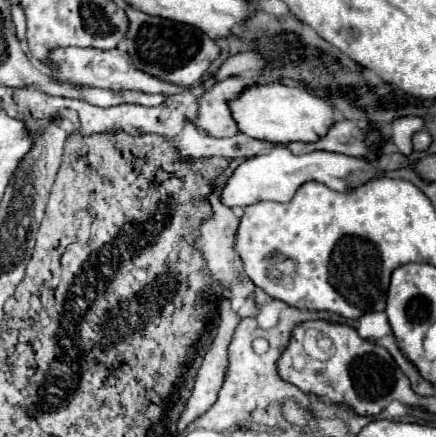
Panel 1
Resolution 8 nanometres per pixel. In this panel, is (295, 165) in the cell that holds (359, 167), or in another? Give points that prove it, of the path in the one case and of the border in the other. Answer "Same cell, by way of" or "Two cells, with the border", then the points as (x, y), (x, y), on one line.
Same cell, by way of (305, 161)

